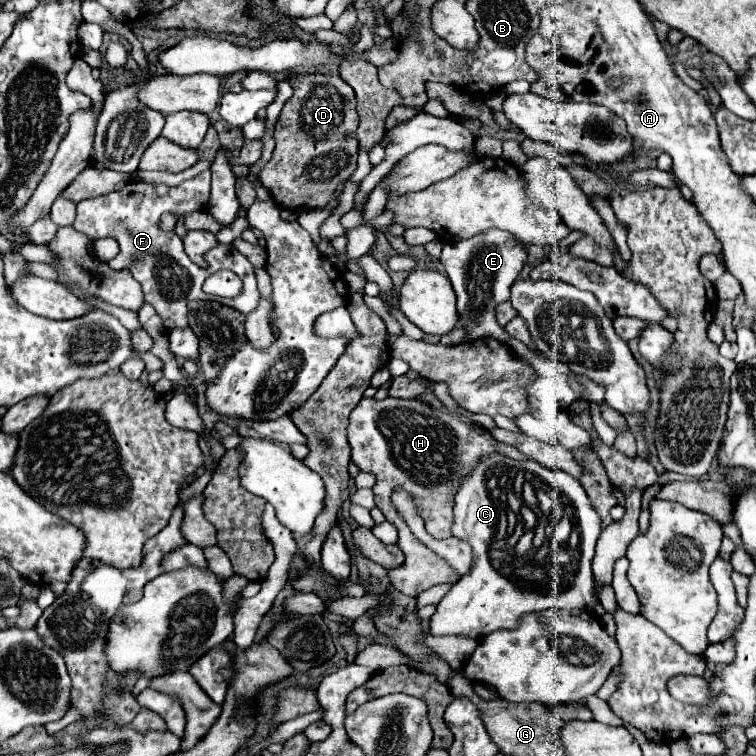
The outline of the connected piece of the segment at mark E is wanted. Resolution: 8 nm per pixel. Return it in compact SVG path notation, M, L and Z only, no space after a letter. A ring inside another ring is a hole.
M498 230L472 236L470 240L446 244L442 248L440 262L444 264L446 274L456 292L458 298L456 308L460 322L464 322L466 326L464 342L472 342L480 338L496 338L502 342L502 338L508 338L506 330L498 324L494 310L500 302L506 302L510 298L510 286L518 278L524 260L526 260L526 252L522 250L522 244L518 244L508 232L498 232Z

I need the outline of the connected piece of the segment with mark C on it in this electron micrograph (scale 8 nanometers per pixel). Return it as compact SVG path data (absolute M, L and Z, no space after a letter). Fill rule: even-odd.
M502 454L488 456L478 468L462 482L454 506L452 534L470 542L474 550L474 562L468 574L450 588L440 600L436 612L430 616L428 634L432 636L470 636L474 640L488 636L496 630L514 630L524 614L540 612L546 608L596 608L604 614L594 596L592 582L592 558L594 546L600 536L600 520L592 510L592 504L582 484L568 472L550 470L538 462L520 462ZM544 508L552 508L552 514L544 518Z

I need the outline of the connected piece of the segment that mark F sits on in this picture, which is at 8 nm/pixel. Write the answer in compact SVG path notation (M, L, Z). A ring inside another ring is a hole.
M210 170L198 174L192 180L182 182L180 186L148 184L148 182L130 180L122 190L108 192L104 196L94 198L94 200L78 202L74 228L78 232L84 232L86 236L90 236L92 240L110 236L120 244L118 256L108 262L110 268L130 270L130 274L142 284L144 300L162 318L162 324L164 324L166 330L188 328L188 302L190 300L214 300L214 302L230 306L230 308L242 312L244 316L248 316L258 308L258 302L260 302L254 266L234 246L228 246L228 252L208 252L204 256L206 266L202 268L186 256L184 244L174 230L162 230L160 228L162 214L170 212L178 220L184 220L188 212L206 210L208 200L210 200ZM222 268L228 268L242 278L244 288L242 288L240 296L220 298L220 296L206 296L202 292L202 282L212 272L222 270Z

